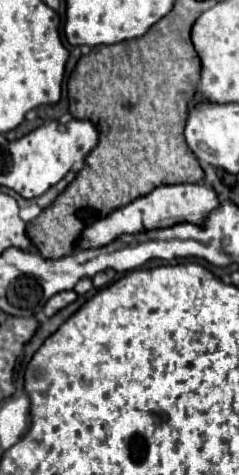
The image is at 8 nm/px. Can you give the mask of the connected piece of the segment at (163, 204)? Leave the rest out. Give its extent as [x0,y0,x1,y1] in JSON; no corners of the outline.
[79,184,219,248]

